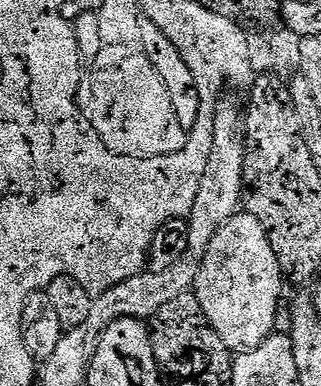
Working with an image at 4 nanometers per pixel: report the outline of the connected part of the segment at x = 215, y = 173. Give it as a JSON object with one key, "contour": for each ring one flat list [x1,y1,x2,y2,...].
{"contour":[[223,97,217,101,211,113,210,127,207,171,203,173,199,194,196,195,195,203,192,205,192,215,188,218,188,243,187,251,182,257,183,261,160,271,146,271,138,276,132,276,131,279,109,288,101,294,104,320,114,320,119,316,149,319,159,307,163,307,164,303,169,303,171,299,188,292,194,283,198,264,202,261,213,235,225,221,240,210,245,189,243,181,247,138,245,122,241,118,241,109,236,98]]}

